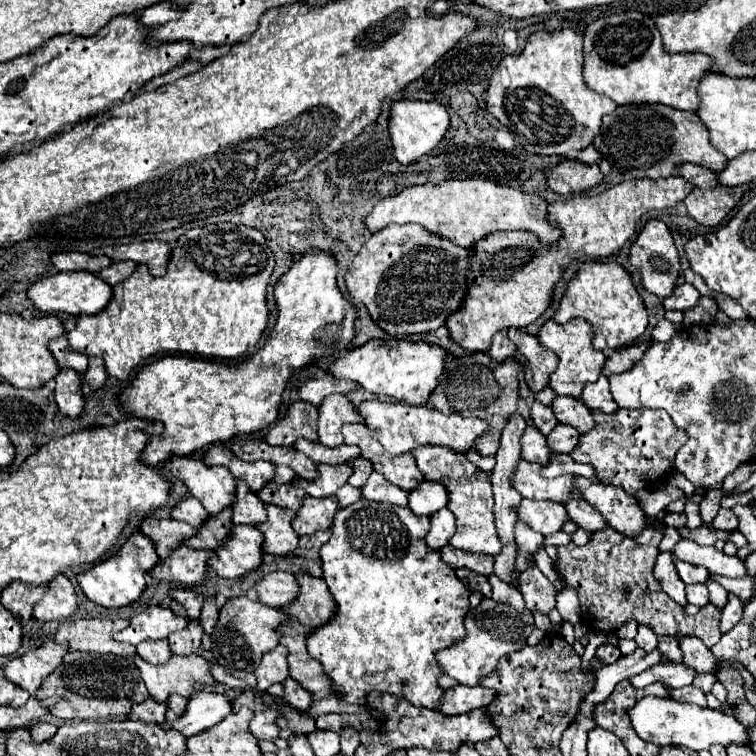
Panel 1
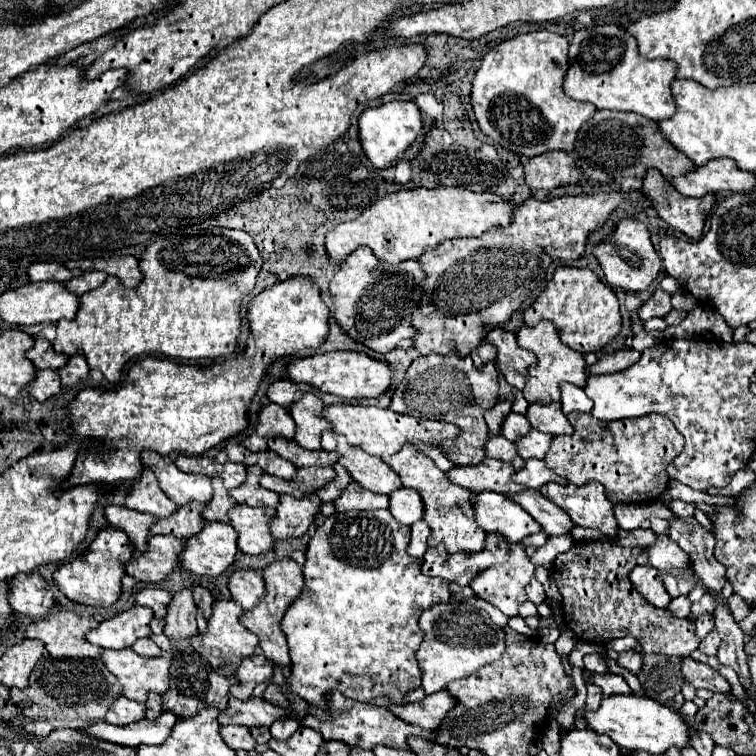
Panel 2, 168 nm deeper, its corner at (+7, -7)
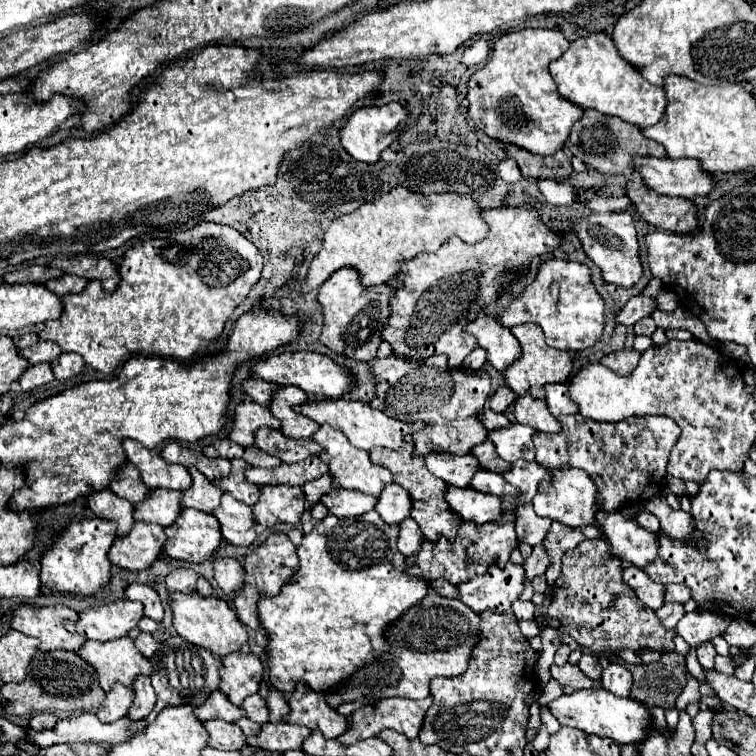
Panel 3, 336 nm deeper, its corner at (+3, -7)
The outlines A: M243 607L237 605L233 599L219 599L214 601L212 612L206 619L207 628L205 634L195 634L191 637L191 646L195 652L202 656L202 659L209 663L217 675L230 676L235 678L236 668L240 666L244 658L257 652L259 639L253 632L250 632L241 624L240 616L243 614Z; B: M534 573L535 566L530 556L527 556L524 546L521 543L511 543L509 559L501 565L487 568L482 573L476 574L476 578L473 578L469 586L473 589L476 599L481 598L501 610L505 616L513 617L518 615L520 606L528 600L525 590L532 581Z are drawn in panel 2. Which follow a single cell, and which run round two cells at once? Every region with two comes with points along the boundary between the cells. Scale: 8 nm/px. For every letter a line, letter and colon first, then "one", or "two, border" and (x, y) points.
A: one
B: one

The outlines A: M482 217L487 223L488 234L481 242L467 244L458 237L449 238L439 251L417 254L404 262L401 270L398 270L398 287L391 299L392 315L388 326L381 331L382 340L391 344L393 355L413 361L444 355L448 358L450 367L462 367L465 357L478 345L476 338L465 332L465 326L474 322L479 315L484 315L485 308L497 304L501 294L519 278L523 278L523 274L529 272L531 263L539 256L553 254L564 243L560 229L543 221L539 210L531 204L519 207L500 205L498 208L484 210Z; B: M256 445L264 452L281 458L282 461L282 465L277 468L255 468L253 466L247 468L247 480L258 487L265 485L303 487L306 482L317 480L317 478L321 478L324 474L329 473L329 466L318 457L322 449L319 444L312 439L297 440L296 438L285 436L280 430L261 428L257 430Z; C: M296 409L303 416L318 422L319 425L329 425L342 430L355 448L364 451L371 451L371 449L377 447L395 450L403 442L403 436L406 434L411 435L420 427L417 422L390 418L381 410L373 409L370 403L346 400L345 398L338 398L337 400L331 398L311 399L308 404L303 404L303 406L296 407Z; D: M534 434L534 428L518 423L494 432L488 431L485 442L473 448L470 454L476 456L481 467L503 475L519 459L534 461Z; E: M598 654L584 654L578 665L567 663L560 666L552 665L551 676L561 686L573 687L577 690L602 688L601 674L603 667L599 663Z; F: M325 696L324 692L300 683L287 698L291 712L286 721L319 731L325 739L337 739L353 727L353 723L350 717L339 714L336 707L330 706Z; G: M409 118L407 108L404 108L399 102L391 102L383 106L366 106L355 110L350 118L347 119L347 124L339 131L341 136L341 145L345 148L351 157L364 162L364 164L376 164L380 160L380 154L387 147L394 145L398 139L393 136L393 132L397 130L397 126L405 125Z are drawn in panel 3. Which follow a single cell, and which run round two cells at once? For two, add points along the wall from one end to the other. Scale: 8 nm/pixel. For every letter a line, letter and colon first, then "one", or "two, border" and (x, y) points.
A: one
B: two, border (317, 457), (307, 457), (295, 463), (282, 463)
C: one
D: two, border (487, 439), (492, 441), (496, 453), (511, 464)
E: two, border (578, 665), (588, 677), (600, 679)
F: one
G: one

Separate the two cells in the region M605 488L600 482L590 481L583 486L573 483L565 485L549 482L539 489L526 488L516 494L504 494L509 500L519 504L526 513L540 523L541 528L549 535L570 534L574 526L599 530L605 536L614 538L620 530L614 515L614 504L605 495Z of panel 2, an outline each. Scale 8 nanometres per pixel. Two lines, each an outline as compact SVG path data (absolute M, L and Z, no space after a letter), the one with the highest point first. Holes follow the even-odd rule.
M590 481L583 486L549 482L539 491L558 509L563 509L575 527L595 528L605 536L617 536L620 526L614 515L614 504L608 500L600 482Z
M526 488L516 494L504 495L519 504L549 535L570 534L574 528L569 515L563 509L558 509L557 505L553 505L553 502L545 498L539 489Z

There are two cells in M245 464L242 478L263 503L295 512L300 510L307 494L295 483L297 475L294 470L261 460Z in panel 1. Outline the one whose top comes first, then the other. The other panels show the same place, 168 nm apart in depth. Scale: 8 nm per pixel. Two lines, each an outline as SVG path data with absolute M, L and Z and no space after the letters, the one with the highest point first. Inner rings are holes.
M258 460L245 464L242 478L250 487L252 493L259 493L260 488L265 487L265 484L272 482L276 477L276 467L269 461Z
M276 465L275 467L276 477L272 482L265 484L265 487L260 488L260 492L257 493L258 497L265 504L299 511L307 494L295 483L296 473L288 466Z

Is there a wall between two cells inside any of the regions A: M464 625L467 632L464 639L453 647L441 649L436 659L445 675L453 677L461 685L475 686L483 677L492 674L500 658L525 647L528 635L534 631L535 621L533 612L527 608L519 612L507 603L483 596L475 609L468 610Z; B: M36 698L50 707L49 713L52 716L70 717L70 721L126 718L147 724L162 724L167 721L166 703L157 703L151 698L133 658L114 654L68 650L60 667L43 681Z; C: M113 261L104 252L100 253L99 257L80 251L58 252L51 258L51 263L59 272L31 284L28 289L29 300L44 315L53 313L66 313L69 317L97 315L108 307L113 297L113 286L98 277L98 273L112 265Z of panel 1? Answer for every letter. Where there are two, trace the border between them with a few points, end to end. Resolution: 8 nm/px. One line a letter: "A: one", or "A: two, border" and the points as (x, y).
A: one
B: two, border (150, 698), (148, 697), (135, 704), (128, 711), (128, 717)
C: two, border (59, 272), (87, 270), (97, 274)

